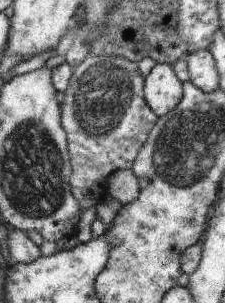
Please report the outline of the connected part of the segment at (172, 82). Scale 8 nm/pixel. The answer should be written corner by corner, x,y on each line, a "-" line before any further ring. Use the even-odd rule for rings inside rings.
157,64
146,77
146,98
160,117
176,109
183,90
184,85
175,77
173,67
169,64

